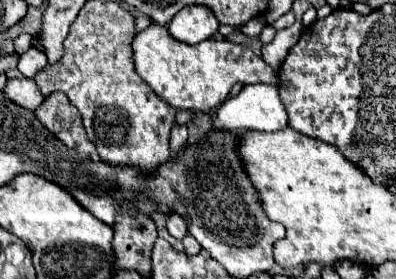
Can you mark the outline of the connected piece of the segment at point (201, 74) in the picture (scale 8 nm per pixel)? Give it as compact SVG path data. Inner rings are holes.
M156 23L134 37L132 49L138 75L174 109L212 113L228 99L234 83L278 83L276 69L266 65L262 57L246 45L236 45L224 39L206 39L198 45L188 45L170 37L168 29Z

